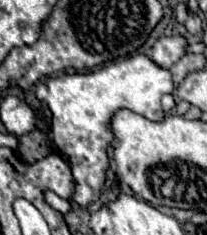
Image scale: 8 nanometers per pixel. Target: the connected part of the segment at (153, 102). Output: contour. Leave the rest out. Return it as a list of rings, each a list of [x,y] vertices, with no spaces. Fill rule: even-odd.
[[[147,55],[119,57],[91,73],[63,73],[59,77],[47,77],[35,83],[37,99],[45,101],[53,113],[53,141],[63,157],[71,163],[73,179],[77,183],[73,201],[77,205],[89,205],[101,195],[109,165],[107,145],[113,141],[113,133],[109,129],[113,113],[125,107],[149,117],[151,121],[161,121],[161,117],[165,117],[165,111],[161,109],[161,97],[165,93],[173,93],[173,89],[175,87],[169,69],[159,67]]]

